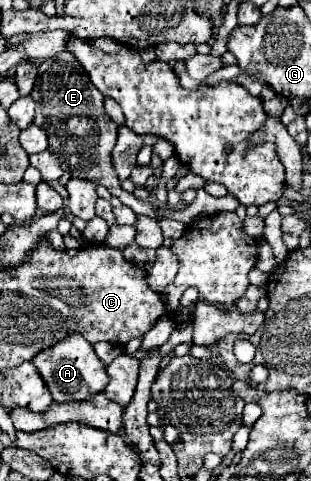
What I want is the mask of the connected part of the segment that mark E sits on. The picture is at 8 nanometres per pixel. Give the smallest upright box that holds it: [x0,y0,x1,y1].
[30,52,120,196]

